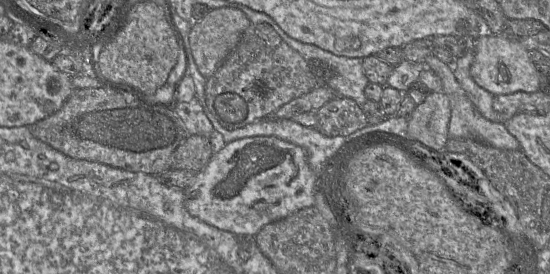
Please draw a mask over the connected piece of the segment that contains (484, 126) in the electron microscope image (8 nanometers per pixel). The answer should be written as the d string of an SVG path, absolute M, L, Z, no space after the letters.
M433 54L427 56L426 66L433 70L442 81L442 92L447 95L451 106L451 117L449 122L449 139L471 139L474 141L489 144L495 148L506 150L519 150L520 143L512 136L505 124L493 123L483 117L472 101L467 96L464 89L455 78L452 68L439 60Z

